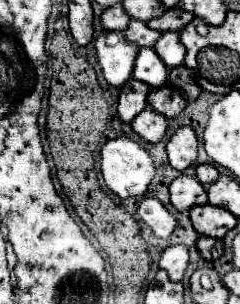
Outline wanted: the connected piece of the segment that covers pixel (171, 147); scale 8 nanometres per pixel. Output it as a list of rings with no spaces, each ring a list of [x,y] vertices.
[[[182,126],[174,132],[168,146],[168,160],[176,170],[186,170],[198,158],[198,138],[192,126]]]

